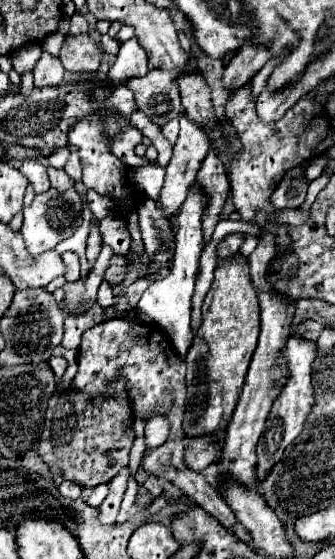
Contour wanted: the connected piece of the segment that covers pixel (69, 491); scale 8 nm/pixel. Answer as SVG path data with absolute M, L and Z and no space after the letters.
M61 482L59 484L59 492L61 492L61 496L63 498L67 498L67 500L75 500L75 498L79 498L81 496L81 486L79 484L75 484L75 482Z

